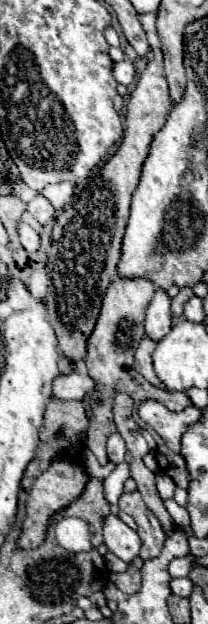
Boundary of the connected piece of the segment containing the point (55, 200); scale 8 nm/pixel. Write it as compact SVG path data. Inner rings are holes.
M56 183L56 185L46 185L40 193L52 203L54 209L60 211L70 205L70 201L74 197L74 187L70 183Z

